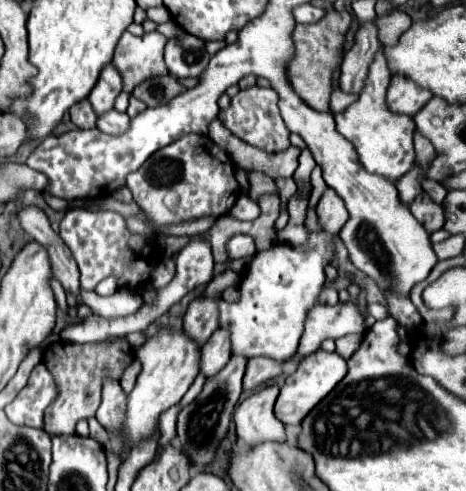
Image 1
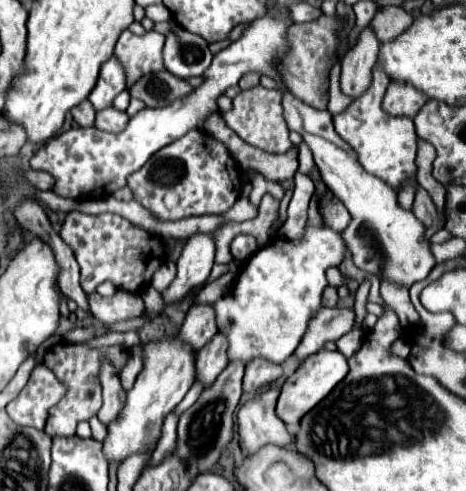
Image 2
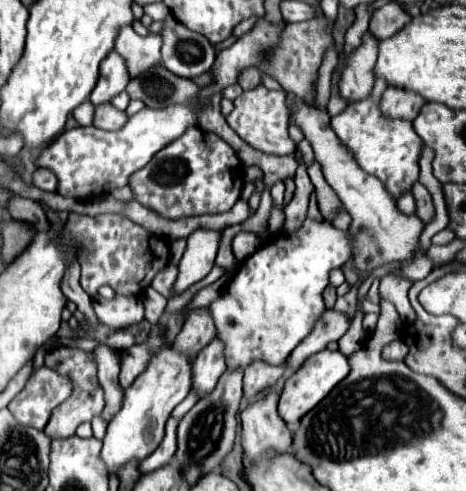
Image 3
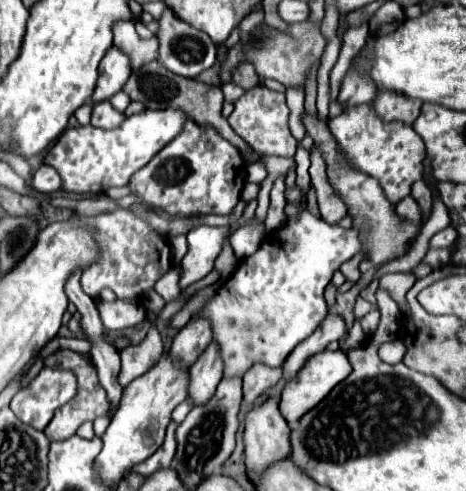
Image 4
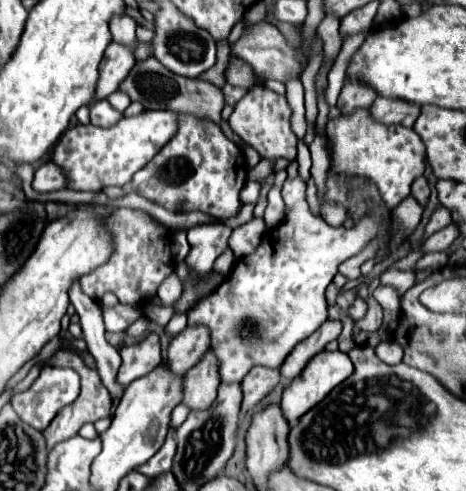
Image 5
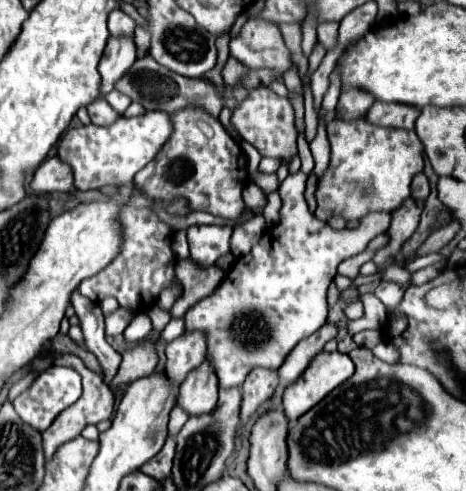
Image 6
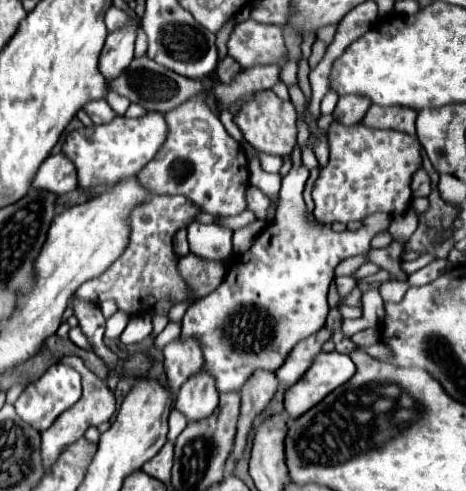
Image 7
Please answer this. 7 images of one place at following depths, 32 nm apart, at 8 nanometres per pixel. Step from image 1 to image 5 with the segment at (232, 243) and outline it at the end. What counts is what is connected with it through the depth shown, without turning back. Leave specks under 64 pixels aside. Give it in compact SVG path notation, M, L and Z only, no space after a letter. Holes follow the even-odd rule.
M254 218L244 226L238 226L230 236L230 248L234 250L236 258L244 258L246 254L252 254L256 246L260 244L262 236L266 234L266 226L262 218Z

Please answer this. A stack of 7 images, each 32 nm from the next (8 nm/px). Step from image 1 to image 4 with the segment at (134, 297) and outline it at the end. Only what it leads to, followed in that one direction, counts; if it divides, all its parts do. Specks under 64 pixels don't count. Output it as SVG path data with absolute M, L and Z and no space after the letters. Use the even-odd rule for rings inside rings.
M96 298L98 314L102 324L112 330L112 332L124 332L130 326L140 324L146 318L146 310L142 302L138 300L114 300L114 302L104 302L102 298Z

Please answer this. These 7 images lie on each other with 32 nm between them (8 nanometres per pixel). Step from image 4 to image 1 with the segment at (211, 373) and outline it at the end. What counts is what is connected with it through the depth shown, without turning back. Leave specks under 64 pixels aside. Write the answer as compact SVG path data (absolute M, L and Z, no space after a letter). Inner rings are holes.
M218 328L210 340L202 346L202 360L200 360L200 372L206 376L214 376L224 364L230 360L230 332L226 328Z

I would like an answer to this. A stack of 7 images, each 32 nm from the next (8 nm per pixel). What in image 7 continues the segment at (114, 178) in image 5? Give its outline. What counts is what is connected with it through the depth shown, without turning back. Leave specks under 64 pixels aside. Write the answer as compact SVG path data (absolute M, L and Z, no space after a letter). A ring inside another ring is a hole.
M148 112L140 118L116 116L110 124L86 126L68 132L62 144L62 154L76 166L78 188L88 190L100 184L114 186L118 184L118 180L126 180L138 174L156 156L166 136L168 136L168 124L164 114L160 112Z

